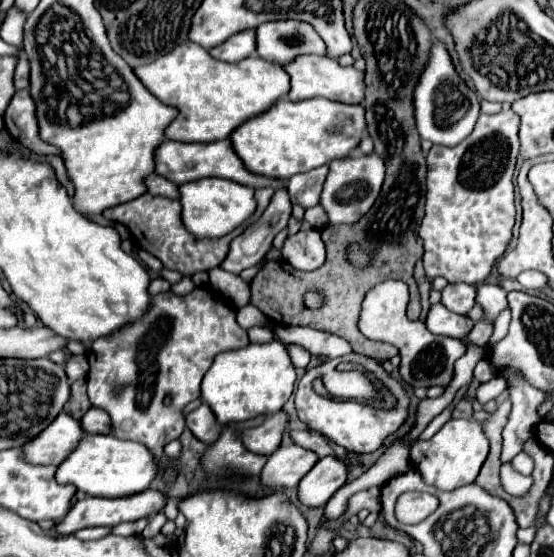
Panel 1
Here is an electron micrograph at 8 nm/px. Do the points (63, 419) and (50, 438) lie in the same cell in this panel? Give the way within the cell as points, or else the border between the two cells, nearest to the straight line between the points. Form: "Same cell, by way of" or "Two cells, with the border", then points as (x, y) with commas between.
Same cell, by way of (54, 429)

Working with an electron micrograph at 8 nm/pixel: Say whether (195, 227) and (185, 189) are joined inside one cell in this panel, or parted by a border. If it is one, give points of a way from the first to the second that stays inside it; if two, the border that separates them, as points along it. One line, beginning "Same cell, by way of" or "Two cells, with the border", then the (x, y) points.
Same cell, by way of (194, 226)

